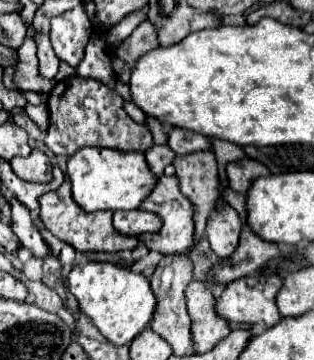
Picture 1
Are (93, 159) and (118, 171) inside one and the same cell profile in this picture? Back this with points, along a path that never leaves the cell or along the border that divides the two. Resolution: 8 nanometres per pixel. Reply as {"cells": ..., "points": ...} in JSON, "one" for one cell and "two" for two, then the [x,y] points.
{"cells":"one","points":[[104,173]]}

